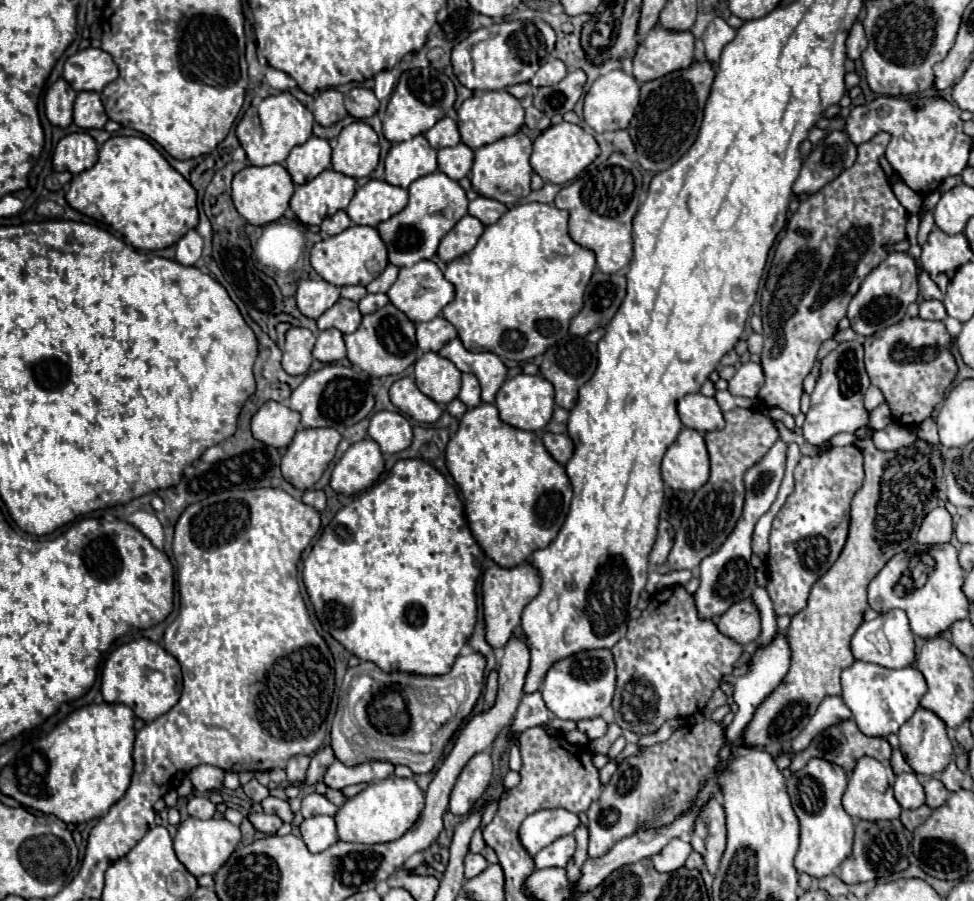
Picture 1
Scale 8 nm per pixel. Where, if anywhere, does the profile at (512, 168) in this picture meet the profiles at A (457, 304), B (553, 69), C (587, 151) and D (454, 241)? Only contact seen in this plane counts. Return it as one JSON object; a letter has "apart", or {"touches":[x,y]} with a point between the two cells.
{"A":{"touches":[515,204]},"B":"apart","C":{"touches":[529,158]},"D":"apart"}

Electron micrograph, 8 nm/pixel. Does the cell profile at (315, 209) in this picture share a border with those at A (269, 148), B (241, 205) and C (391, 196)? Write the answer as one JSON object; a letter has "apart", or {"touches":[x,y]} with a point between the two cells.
{"A":"apart","B":{"touches":[291,196]},"C":{"touches":[351,199]}}

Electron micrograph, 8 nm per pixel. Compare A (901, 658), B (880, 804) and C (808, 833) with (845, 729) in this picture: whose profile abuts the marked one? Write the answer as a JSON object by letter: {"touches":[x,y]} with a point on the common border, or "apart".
{"A":"apart","B":{"touches":[871,757]},"C":{"touches":[823,759]}}

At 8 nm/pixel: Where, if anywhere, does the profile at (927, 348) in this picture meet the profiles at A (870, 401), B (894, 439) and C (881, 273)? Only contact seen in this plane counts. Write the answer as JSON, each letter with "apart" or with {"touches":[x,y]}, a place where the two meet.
{"A":{"touches":[879,389]},"B":{"touches":[899,422]},"C":{"touches":[883,328]}}

